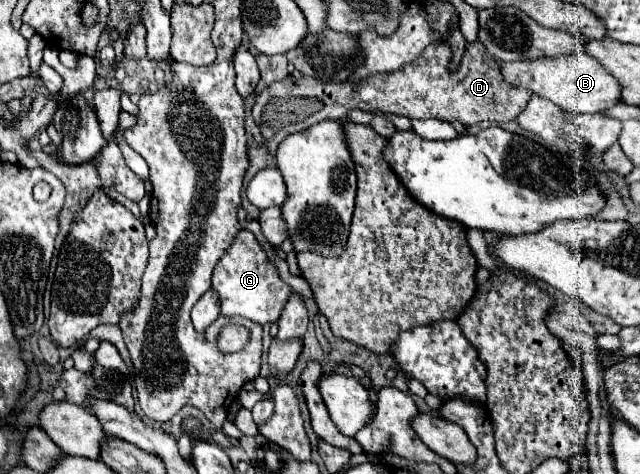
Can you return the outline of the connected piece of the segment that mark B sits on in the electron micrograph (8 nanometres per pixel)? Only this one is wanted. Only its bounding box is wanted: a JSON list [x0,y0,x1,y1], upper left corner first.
[501,54,621,114]

